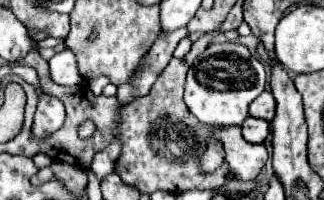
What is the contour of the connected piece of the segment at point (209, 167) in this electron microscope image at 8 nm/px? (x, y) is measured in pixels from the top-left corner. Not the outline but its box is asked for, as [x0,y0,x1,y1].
[199,137,225,173]

